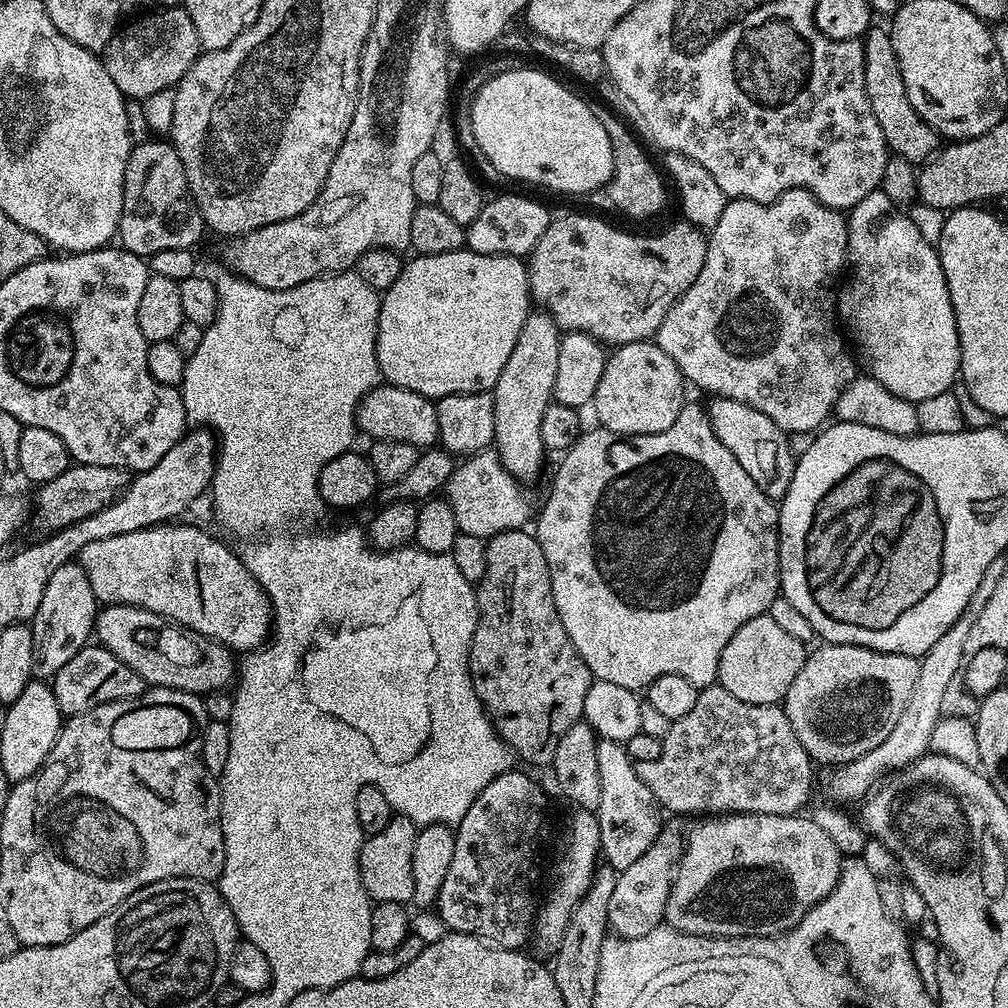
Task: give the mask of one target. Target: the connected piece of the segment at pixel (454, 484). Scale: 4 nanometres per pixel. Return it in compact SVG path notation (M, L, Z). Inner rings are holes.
M485 450L455 465L446 485L446 499L450 510L454 510L458 530L487 541L489 536L497 536L511 528L523 529L527 525L524 523L533 519L532 500L524 488L527 487L505 470L496 451Z

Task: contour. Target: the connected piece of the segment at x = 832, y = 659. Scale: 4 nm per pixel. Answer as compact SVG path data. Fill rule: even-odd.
M824 642L819 646L821 648L813 652L811 649L805 655L802 670L798 670L798 678L790 682L790 690L786 690L782 707L786 718L790 718L790 726L794 726L794 734L798 734L798 742L802 742L802 750L806 750L813 762L817 765L843 766L886 742L890 730L898 726L898 718L902 710L906 710L906 702L910 702L914 682L918 682L920 662L915 656L876 652L873 648L853 644Z

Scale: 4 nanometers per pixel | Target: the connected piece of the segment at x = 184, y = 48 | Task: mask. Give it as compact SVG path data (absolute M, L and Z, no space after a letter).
M184 7L158 8L145 11L117 28L102 53L104 69L114 86L118 86L124 97L133 96L137 102L167 88L175 89L202 51L194 22L190 22L190 14Z

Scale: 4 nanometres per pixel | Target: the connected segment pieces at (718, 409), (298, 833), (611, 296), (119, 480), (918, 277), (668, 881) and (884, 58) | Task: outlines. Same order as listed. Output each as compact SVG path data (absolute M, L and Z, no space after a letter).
M718 396L709 401L709 404L706 404L706 411L717 434L720 435L722 446L726 446L726 450L730 450L730 454L734 454L734 458L738 458L738 466L742 466L742 470L746 470L746 474L750 474L750 478L754 478L758 490L762 490L762 494L766 494L766 498L770 498L774 502L784 500L786 490L790 490L790 482L794 482L794 470L798 459L791 452L789 433L783 432L777 424L770 422L770 418L766 418L766 414L762 414L762 410L754 410L742 402L725 396Z
M224 270L221 276L217 275L215 281L218 298L220 299L218 302L218 318L214 318L212 325L204 329L204 337L198 346L198 350L194 350L194 354L187 357L184 366L184 383L182 385L184 410L187 419L193 425L207 426L218 437L216 472L212 475L212 486L210 489L212 504L216 507L216 516L220 519L221 526L226 531L233 532L236 535L236 540L240 543L240 548L238 547L239 558L246 566L246 570L250 570L250 574L259 582L262 590L268 596L268 600L272 604L272 619L274 621L274 639L257 648L255 652L247 653L238 664L238 679L234 684L236 692L234 691L234 695L232 696L232 713L228 719L230 759L226 761L226 770L218 780L220 786L220 825L222 826L222 834L224 835L224 869L220 875L218 887L220 897L228 903L230 910L234 914L234 918L238 922L241 937L247 943L258 946L258 950L262 950L262 954L266 954L266 958L270 962L272 981L264 993L268 1000L274 1000L278 1004L284 998L286 998L286 1002L294 1002L294 998L298 998L298 994L302 994L307 988L333 988L347 980L357 979L360 976L360 967L366 958L366 954L373 951L373 946L370 942L370 914L372 913L374 904L365 890L364 883L360 877L360 845L364 843L366 837L363 830L358 826L358 814L354 814L354 798L358 798L358 790L362 790L362 786L373 784L375 788L382 790L382 794L386 794L386 802L390 802L393 813L410 817L417 826L423 826L425 824L455 826L460 823L462 818L466 818L466 810L470 810L470 806L474 806L474 798L478 798L478 794L482 794L482 790L486 790L486 786L490 786L490 782L494 782L502 774L513 771L514 764L512 764L512 760L514 761L514 753L504 743L503 736L494 727L493 717L489 715L484 707L484 703L478 698L478 694L472 685L472 675L468 673L468 655L472 649L472 639L474 638L474 630L476 629L478 619L476 590L473 581L462 578L462 574L458 571L458 565L454 563L452 555L442 552L427 552L415 546L405 546L390 552L382 552L369 544L363 527L336 528L333 532L326 533L325 536L296 536L300 532L300 528L296 524L302 523L307 516L316 516L320 511L325 511L326 505L324 499L318 494L318 474L322 470L322 466L326 466L326 462L330 462L338 454L349 451L353 447L352 439L358 436L356 407L360 405L360 400L371 388L375 388L381 383L382 377L380 367L378 366L378 358L376 357L376 331L378 330L378 318L380 317L381 293L376 292L370 286L366 286L366 282L362 282L362 278L352 270L335 274L325 274L318 277L317 280L302 282L302 286L294 286L290 290L270 290L269 288L263 288L262 286L258 286L253 280L246 280L243 276L237 276L228 270Z
M564 216L561 220L553 219L548 225L546 234L538 238L534 250L527 257L526 267L528 270L528 290L533 301L536 300L541 309L551 316L556 327L565 333L587 332L589 336L599 340L605 346L619 346L621 344L633 344L639 340L651 341L657 335L659 327L662 326L667 312L675 306L676 301L690 286L694 286L694 278L702 274L702 262L706 262L706 250L708 249L708 237L701 229L687 222L679 222L673 228L668 228L665 232L660 232L657 236L635 236L632 232L623 232L620 228L615 228L612 224L607 224L604 220L599 220L596 216Z
M89 464L70 466L58 478L39 485L36 500L34 496L34 524L36 520L41 533L51 534L74 522L82 522L82 518L90 518L90 514L109 508L128 489L129 483L129 473L122 468Z
M882 191L866 194L866 198L862 198L862 202L855 204L847 213L846 219L847 272L838 292L838 316L854 345L855 355L863 371L882 382L890 394L898 394L898 398L913 402L934 398L936 394L949 391L960 375L960 343L956 315L950 302L950 290L946 286L939 251L933 244L926 242L926 238L922 238L918 226L910 222L907 211L890 202L890 198L886 198Z
M661 827L658 838L638 862L626 866L618 873L614 882L614 894L610 897L609 929L622 940L642 938L650 930L661 927L664 920L664 907L670 898L672 880L676 877L676 865L684 852L685 833L676 828Z
M873 26L862 37L864 46L864 73L866 74L866 98L870 98L870 110L882 126L882 134L888 143L889 153L901 156L917 166L932 159L941 147L941 137L937 136L925 120L910 106L906 94L906 82L902 82L902 70L894 54L894 42L887 31Z

